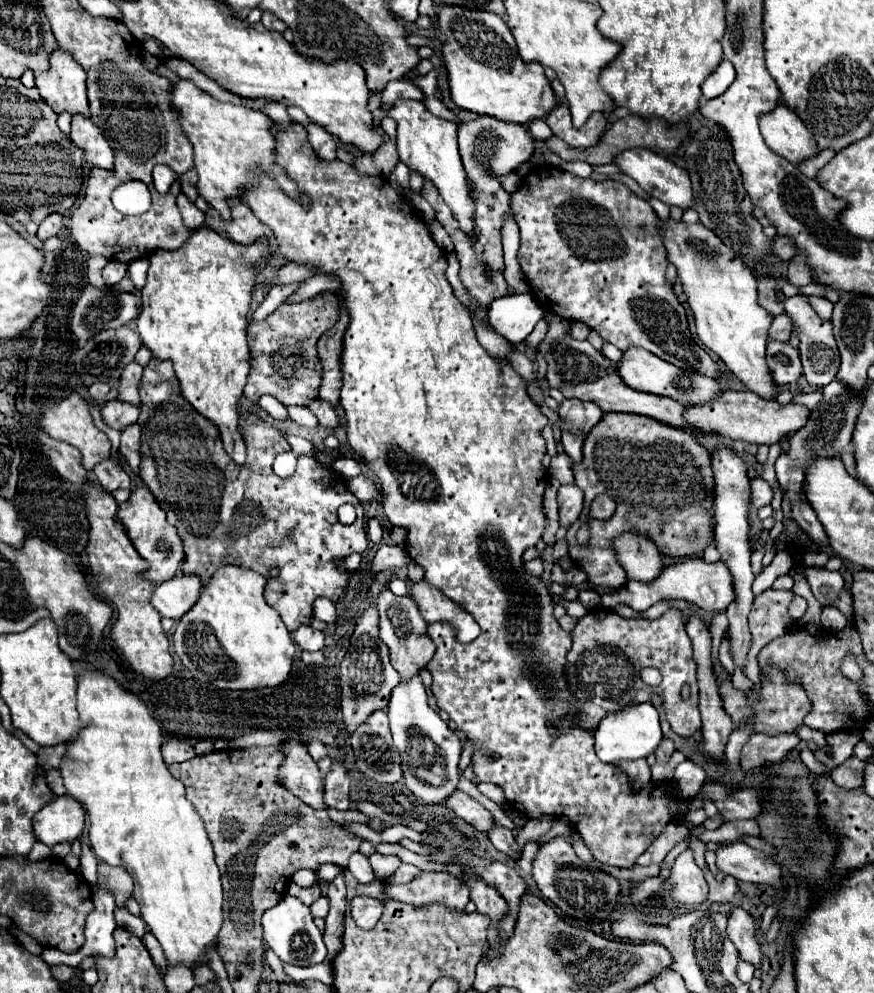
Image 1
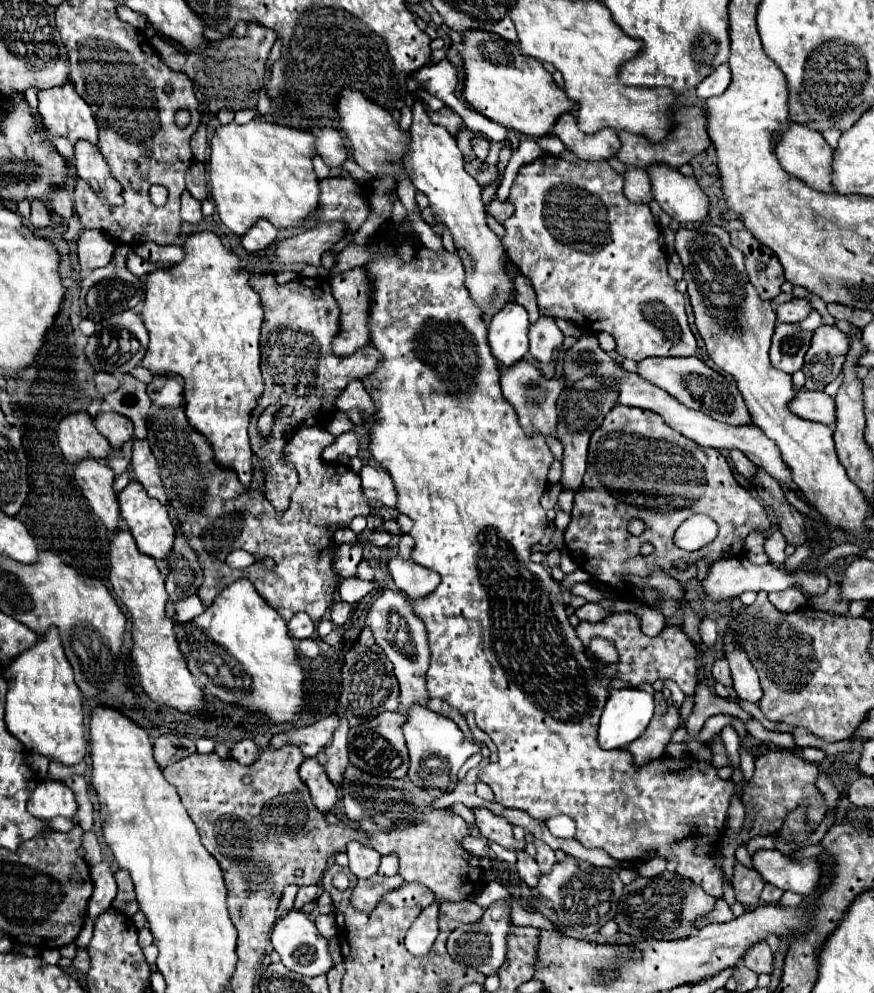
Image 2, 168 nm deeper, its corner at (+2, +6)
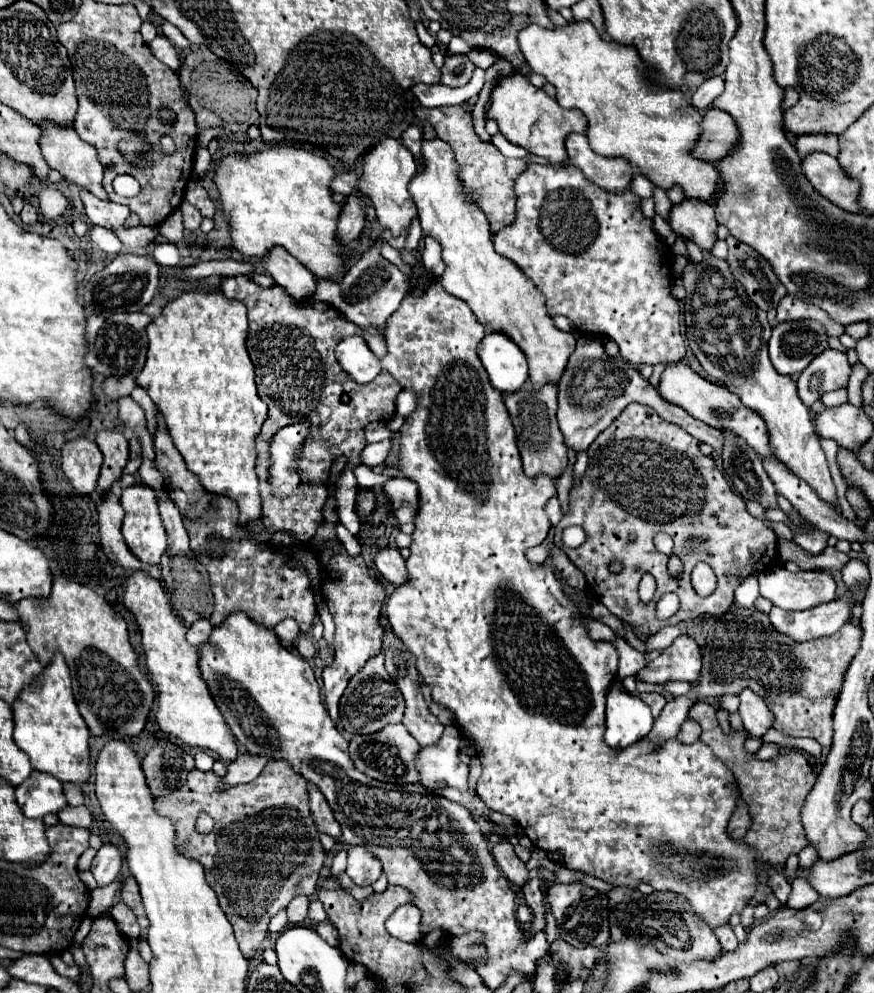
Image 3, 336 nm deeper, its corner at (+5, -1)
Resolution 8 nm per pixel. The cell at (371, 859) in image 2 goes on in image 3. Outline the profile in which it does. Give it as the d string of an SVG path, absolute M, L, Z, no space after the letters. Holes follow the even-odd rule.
M350 847L348 849L348 867L346 873L350 879L360 885L360 887L370 887L378 881L382 873L380 861L366 849L362 847Z

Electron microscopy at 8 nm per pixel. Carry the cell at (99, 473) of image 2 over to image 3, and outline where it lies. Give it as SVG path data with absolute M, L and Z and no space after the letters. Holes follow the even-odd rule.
M110 495L106 497L106 501L98 501L98 521L100 521L100 543L102 549L106 553L106 557L114 563L118 563L124 569L132 569L132 571L140 571L142 563L126 549L126 543L122 541L122 507L120 501Z

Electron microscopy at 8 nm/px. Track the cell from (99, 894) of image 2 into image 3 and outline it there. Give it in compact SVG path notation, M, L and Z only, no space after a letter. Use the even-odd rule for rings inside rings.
M102 845L102 849L96 853L94 863L90 867L94 879L98 881L98 887L110 885L122 869L122 855L116 845Z

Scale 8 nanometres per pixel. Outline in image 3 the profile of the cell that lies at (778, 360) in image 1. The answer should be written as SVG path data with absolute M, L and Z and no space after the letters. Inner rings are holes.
M784 321L772 329L768 349L776 371L780 375L794 375L828 349L828 333L818 321Z

